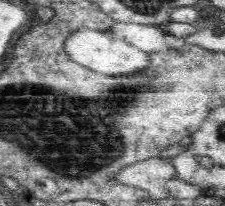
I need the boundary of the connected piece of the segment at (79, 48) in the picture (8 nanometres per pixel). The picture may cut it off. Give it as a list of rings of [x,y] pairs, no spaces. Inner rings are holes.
[[[81,29],[74,35],[71,35],[65,43],[65,48],[69,56],[79,64],[101,72],[101,74],[109,74],[109,76],[125,76],[125,74],[137,74],[145,68],[151,66],[151,57],[149,52],[139,50],[125,39],[117,37],[110,29],[94,31]]]

